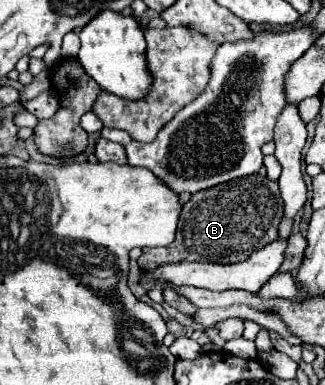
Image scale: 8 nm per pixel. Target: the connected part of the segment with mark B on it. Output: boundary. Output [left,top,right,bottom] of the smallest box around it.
[137,174,283,268]

